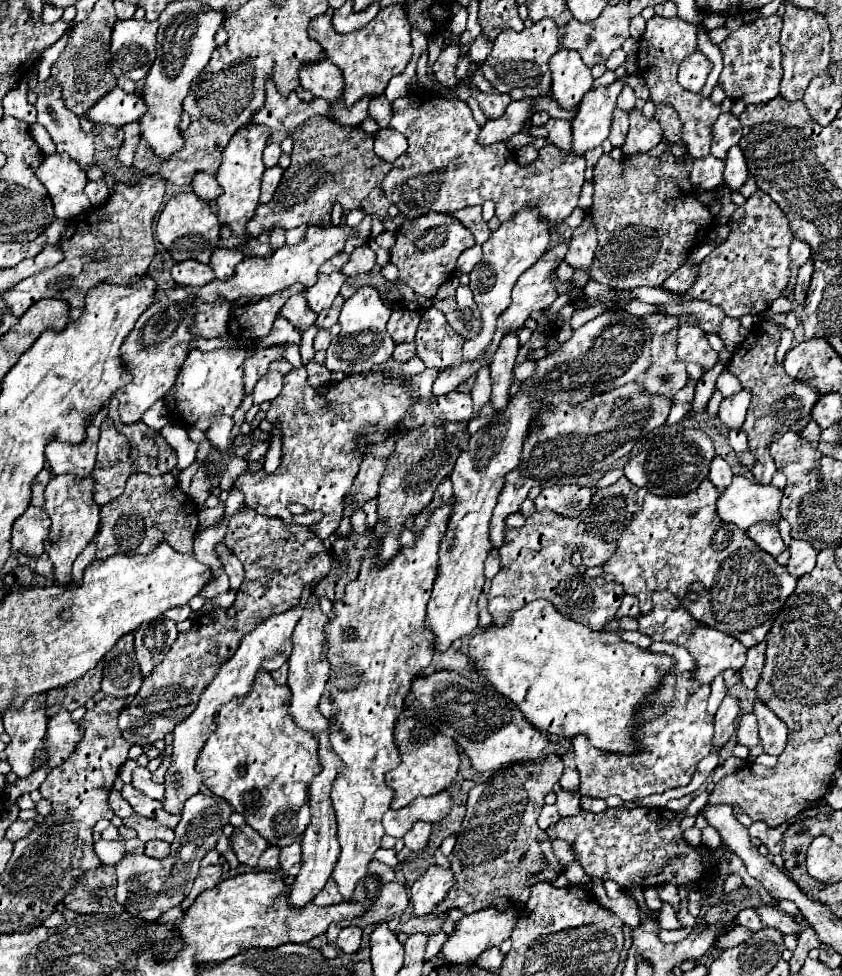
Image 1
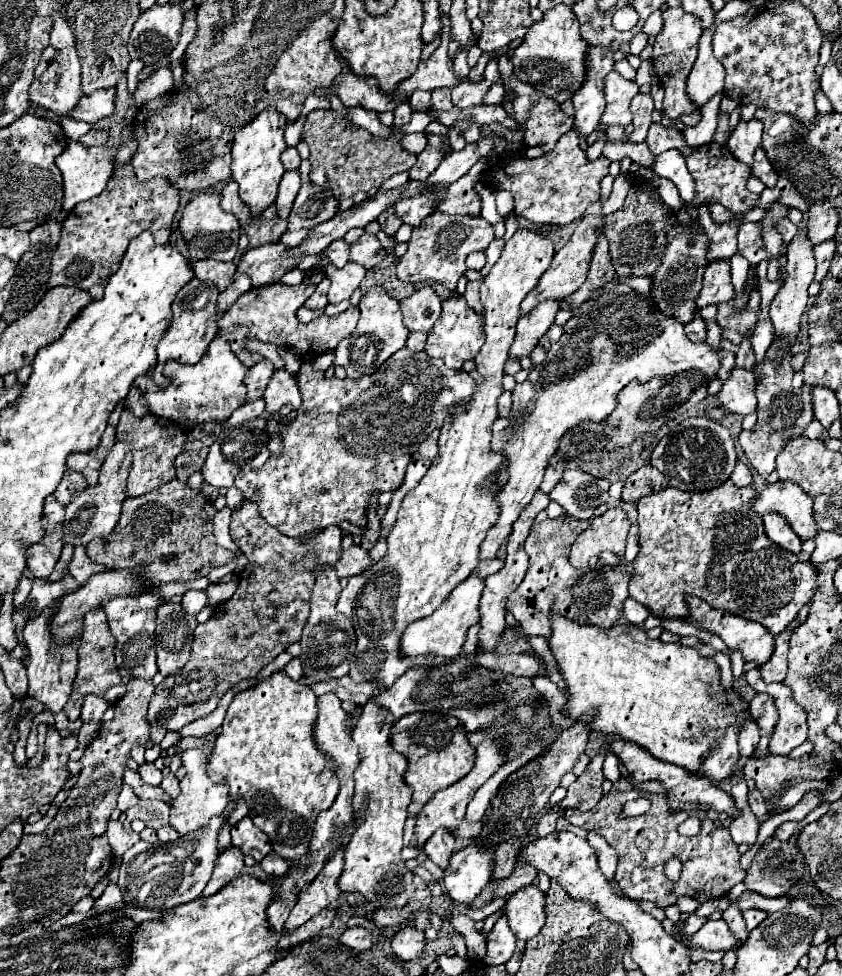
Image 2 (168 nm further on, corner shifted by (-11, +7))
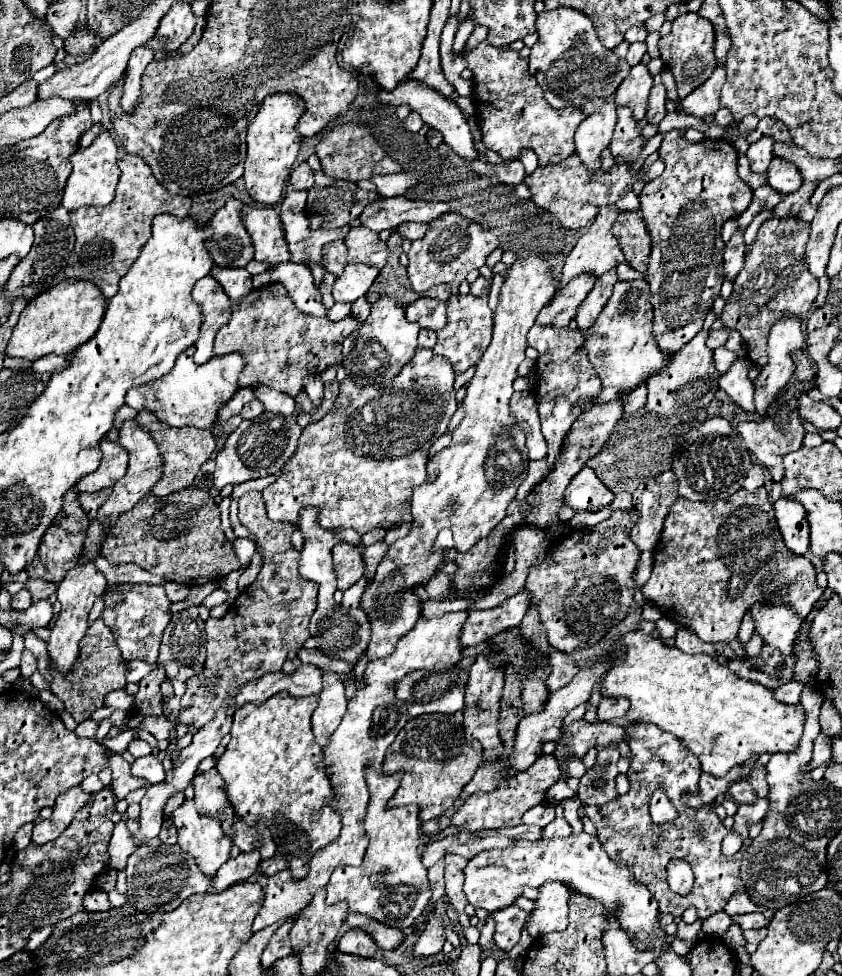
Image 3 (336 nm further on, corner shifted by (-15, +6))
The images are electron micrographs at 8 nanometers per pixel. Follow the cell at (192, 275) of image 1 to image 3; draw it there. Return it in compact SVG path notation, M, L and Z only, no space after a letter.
M213 267L211 269L211 277L215 277L225 293L229 295L229 299L239 301L239 297L245 297L253 285L251 285L251 275L247 269L235 269L235 267Z

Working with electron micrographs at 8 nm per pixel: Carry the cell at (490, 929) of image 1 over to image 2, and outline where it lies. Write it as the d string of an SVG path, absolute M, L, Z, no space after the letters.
M529 884L521 888L507 900L503 914L511 920L511 932L519 940L531 940L543 928L545 900L547 900L547 894L541 892L537 884Z

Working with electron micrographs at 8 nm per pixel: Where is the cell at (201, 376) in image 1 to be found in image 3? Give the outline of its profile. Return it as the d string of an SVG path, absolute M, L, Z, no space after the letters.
M193 347L183 351L177 357L175 367L167 375L163 375L155 381L149 381L141 387L133 387L127 393L125 403L131 405L135 411L149 409L159 421L163 421L165 425L171 425L171 427L195 425L199 429L211 429L213 421L217 419L219 409L239 389L237 377L243 371L245 359L239 353L229 353L229 355L211 357L211 361L197 365L197 363L193 363L193 351L195 351Z

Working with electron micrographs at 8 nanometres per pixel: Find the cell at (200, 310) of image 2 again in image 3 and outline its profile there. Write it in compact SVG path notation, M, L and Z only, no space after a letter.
M203 277L193 287L193 301L203 309L203 323L199 329L199 339L195 341L195 361L207 363L213 357L213 339L221 325L229 321L229 297L223 287L213 277Z

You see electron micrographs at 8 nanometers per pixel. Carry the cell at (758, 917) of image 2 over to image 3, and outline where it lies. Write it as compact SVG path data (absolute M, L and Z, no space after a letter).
M747 913L743 917L735 917L737 923L741 925L741 929L761 929L767 927L767 917L763 913Z

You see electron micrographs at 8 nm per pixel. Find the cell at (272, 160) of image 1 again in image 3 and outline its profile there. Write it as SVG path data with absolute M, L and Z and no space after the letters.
M305 161L301 165L297 165L297 167L293 167L293 171L289 175L289 183L295 189L311 189L311 185L313 185L313 171L311 171L311 167Z

